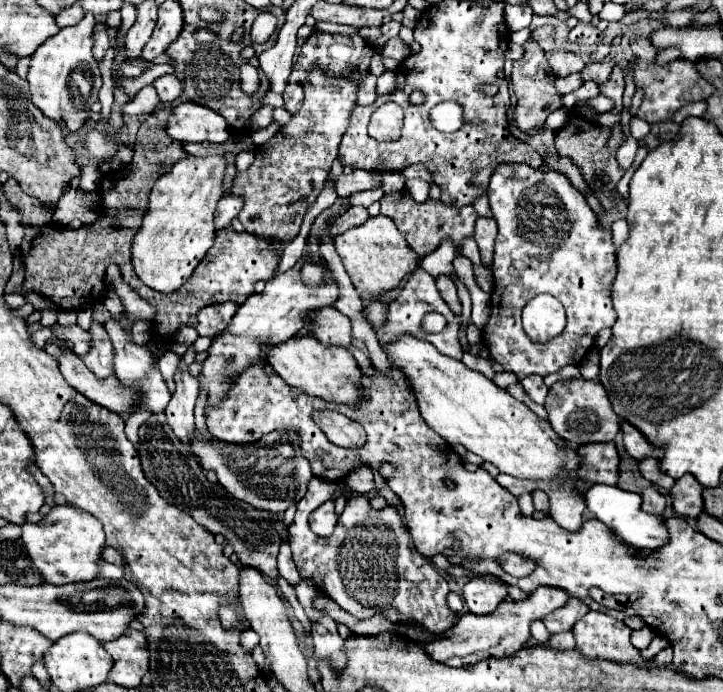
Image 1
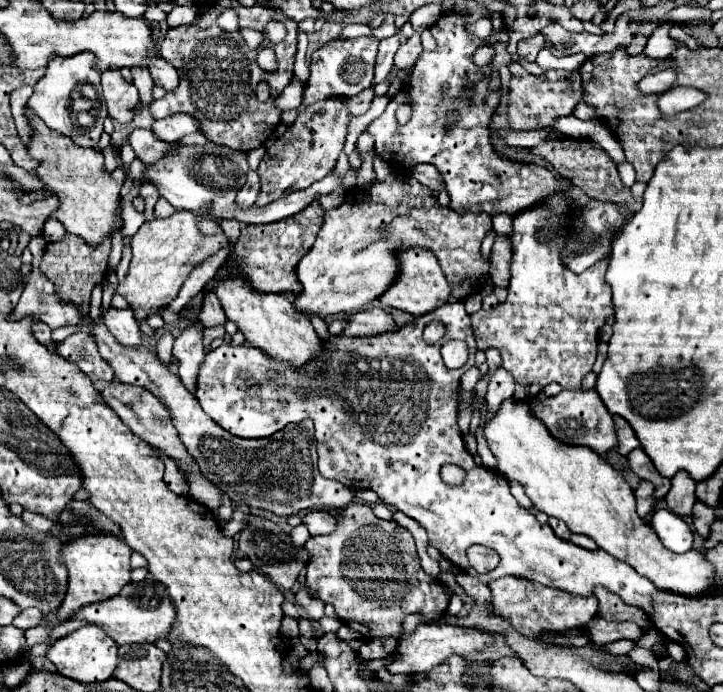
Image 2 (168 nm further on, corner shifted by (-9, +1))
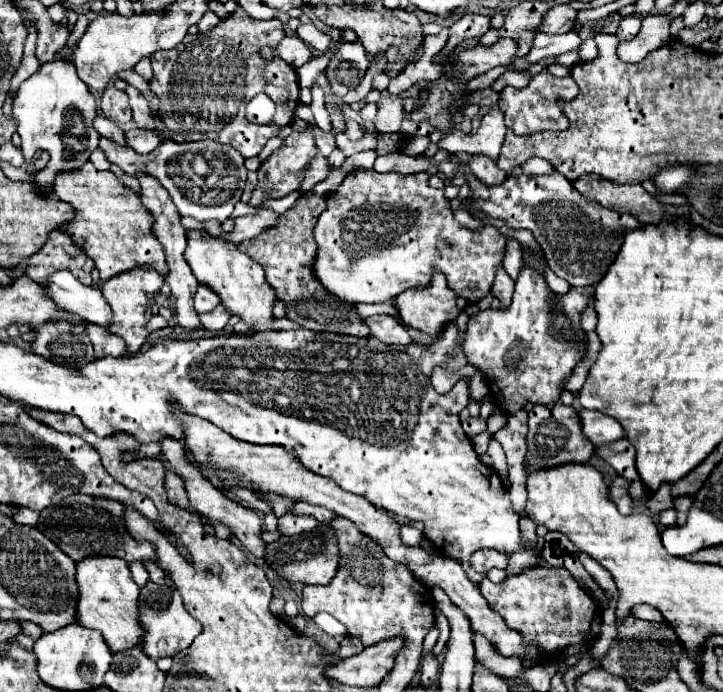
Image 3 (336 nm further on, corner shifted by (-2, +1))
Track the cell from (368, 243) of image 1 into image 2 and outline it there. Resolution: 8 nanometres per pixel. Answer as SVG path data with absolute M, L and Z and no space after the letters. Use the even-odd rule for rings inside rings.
M409 248L403 250L399 254L401 260L401 274L397 278L397 282L381 296L381 306L387 308L395 308L395 310L403 310L411 316L423 316L435 308L439 308L441 304L445 304L451 296L451 286L435 258L435 254L431 250L425 248Z

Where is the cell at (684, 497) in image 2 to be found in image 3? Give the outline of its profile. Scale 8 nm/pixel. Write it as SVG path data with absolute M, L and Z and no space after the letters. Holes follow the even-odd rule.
M664 482L654 494L650 494L650 498L648 498L648 508L650 508L654 514L658 514L660 510L666 510L666 508L674 508L674 498L672 498L672 494L670 494L670 486L672 486L672 484Z

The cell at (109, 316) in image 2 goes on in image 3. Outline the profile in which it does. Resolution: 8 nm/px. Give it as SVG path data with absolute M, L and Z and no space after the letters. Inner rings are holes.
M68 270L54 272L48 278L46 294L60 308L76 312L88 322L94 322L98 326L104 326L104 328L110 326L112 310L110 310L110 304L102 298L100 288L80 284L78 278L74 278Z

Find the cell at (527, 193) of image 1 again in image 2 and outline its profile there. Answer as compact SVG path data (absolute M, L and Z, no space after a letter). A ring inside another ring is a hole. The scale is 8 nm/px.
M555 196L547 200L543 206L527 210L525 214L517 214L513 218L513 262L511 262L511 284L509 296L503 304L495 310L479 310L471 316L473 320L473 334L477 340L479 350L495 348L501 354L501 368L511 372L515 384L519 388L527 388L527 396L537 396L541 388L551 382L561 384L565 390L579 390L581 380L587 372L591 372L597 342L599 342L599 328L605 324L605 318L613 314L611 290L605 282L605 270L609 266L609 258L597 262L597 266L585 270L585 274L577 276L561 264L561 248L565 244L565 224L567 224L567 200Z

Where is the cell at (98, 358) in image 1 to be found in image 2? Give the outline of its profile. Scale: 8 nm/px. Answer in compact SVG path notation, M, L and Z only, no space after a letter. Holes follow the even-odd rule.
M75 332L75 334L67 336L63 342L59 342L55 346L55 354L73 362L73 364L77 364L77 368L85 376L89 376L93 382L113 380L113 370L99 356L99 350L97 350L93 338L85 332Z

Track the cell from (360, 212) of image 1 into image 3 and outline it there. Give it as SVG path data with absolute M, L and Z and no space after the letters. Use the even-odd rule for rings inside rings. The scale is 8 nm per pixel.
M358 170L356 174L346 176L338 190L326 198L328 206L320 214L314 228L318 250L312 266L314 276L318 282L322 282L326 292L348 304L386 302L406 288L426 286L430 282L432 268L438 268L446 276L448 288L454 290L456 296L468 302L478 302L488 294L494 280L494 268L504 256L504 236L490 224L486 224L480 232L462 228L454 220L444 192L430 188L428 178L428 172L404 176L396 172L378 174L376 170Z

